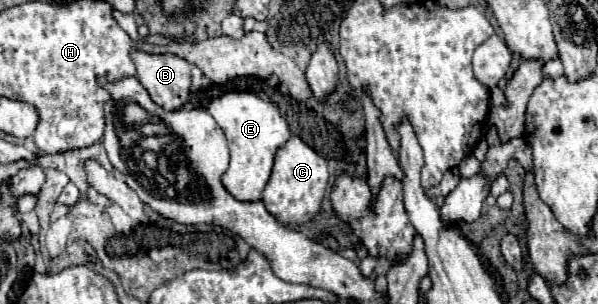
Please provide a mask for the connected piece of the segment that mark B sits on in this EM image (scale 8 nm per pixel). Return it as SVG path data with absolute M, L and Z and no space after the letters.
M139 49L131 51L131 59L137 67L137 79L157 105L173 111L187 103L191 91L191 67L185 59L171 53L151 55Z

